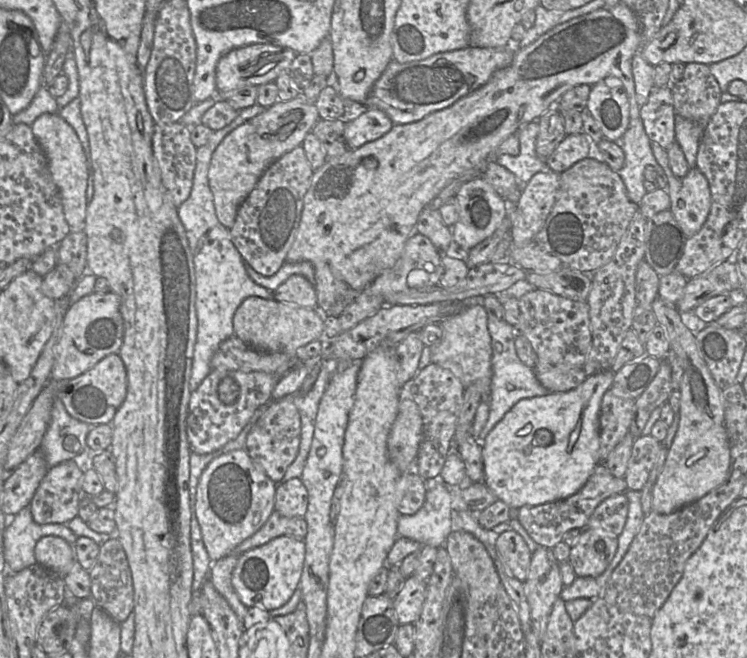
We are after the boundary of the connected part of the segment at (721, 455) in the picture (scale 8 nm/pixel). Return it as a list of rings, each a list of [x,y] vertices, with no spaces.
[[[658,297],[652,304],[652,311],[658,325],[666,330],[671,350],[682,360],[684,370],[680,386],[678,431],[652,491],[652,510],[659,514],[670,514],[725,483],[730,476],[731,457],[722,390],[717,386],[699,351],[695,335],[682,322],[676,304]]]

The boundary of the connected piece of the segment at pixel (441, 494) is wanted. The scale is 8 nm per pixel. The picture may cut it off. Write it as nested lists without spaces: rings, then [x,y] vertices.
[[[440,479],[426,481],[428,485],[423,506],[413,515],[400,515],[397,522],[397,535],[419,542],[422,546],[445,547],[452,532],[450,488]]]

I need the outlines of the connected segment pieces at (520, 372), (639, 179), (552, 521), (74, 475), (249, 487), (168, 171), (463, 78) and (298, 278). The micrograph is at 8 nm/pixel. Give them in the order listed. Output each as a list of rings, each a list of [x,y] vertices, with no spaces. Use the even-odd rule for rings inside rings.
[[[489,319],[488,331],[491,337],[492,348],[492,379],[489,402],[489,417],[480,433],[476,438],[477,442],[483,446],[484,441],[492,429],[499,423],[505,414],[522,399],[548,395],[550,392],[537,380],[534,370],[527,367],[518,357],[515,348],[516,328],[505,320]]]
[[[630,118],[629,127],[624,133],[624,135],[621,137],[619,141],[614,141],[619,144],[619,146],[623,149],[625,154],[625,162],[624,166],[617,171],[617,173],[620,175],[621,179],[624,182],[624,185],[627,190],[627,194],[629,199],[639,204],[643,198],[643,196],[647,193],[644,187],[644,169],[646,166],[653,166],[656,172],[660,177],[665,177],[665,172],[662,169],[662,167],[657,163],[652,150],[651,150],[651,141],[648,138],[643,122],[641,118]]]
[[[599,463],[586,484],[568,498],[544,503],[537,506],[522,506],[517,510],[517,518],[528,535],[540,546],[553,549],[562,541],[566,532],[571,529],[585,529],[595,508],[606,498],[628,489],[624,478],[614,477],[604,463]]]
[[[73,459],[48,469],[29,505],[36,523],[66,524],[78,516],[83,472],[83,461]]]
[[[244,449],[231,451],[208,464],[197,485],[195,512],[203,544],[211,561],[217,561],[231,554],[238,544],[265,524],[274,511],[276,485]]]
[[[181,121],[172,124],[154,125],[152,136],[153,154],[161,171],[162,184],[177,208],[187,200],[193,184],[197,148],[193,145],[190,134],[191,127]]]
[[[519,45],[500,48],[468,46],[437,53],[427,59],[398,63],[391,60],[375,82],[364,106],[383,111],[394,124],[417,122],[429,114],[445,109],[486,84],[499,69],[509,66]]]
[[[292,275],[274,292],[276,301],[317,309],[317,294],[314,285],[301,275]]]

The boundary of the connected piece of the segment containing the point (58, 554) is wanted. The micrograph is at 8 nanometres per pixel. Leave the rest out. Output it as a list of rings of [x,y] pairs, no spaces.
[[[43,536],[34,548],[36,561],[44,568],[64,576],[75,561],[74,547],[58,536]]]

